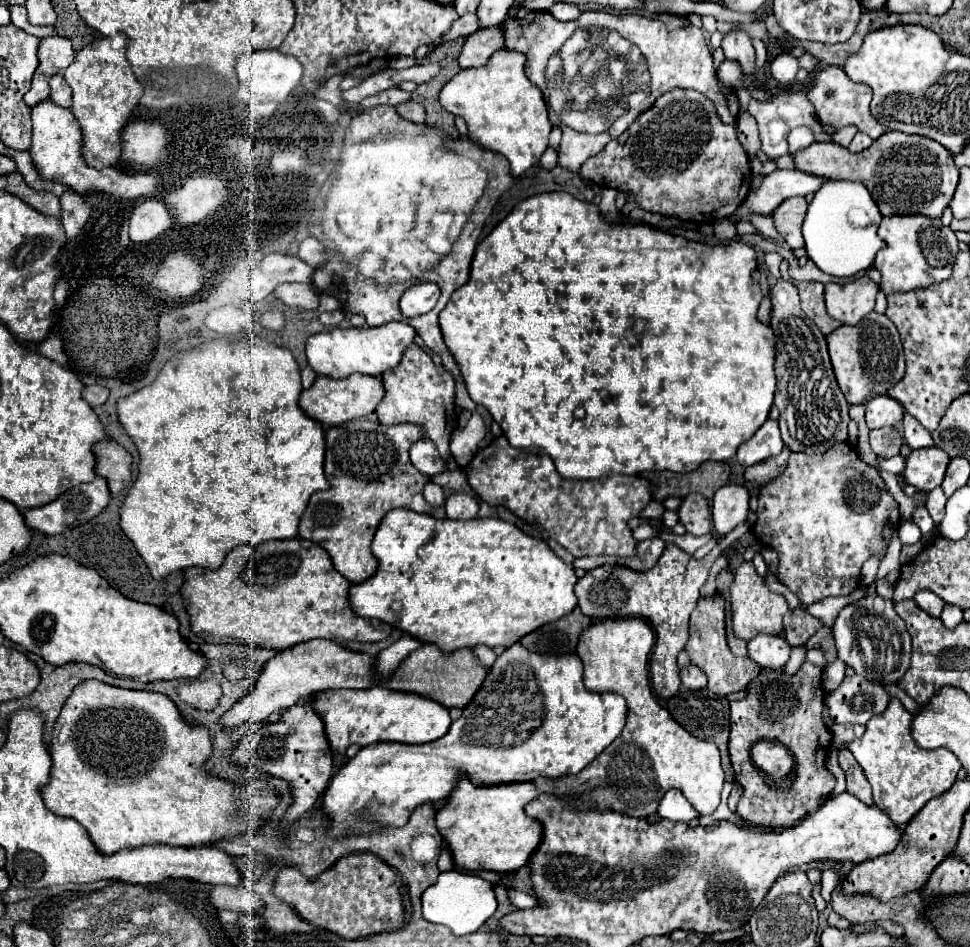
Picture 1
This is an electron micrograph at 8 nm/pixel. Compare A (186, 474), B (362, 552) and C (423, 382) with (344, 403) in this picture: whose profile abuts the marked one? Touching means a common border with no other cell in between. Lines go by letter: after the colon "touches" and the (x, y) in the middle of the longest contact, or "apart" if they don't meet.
A: touches (306, 413)
B: touches (348, 420)
C: touches (382, 397)

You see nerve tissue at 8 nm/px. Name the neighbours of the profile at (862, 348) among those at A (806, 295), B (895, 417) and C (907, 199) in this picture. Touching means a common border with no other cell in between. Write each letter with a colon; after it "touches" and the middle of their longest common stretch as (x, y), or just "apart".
A: touches (833, 330)
B: touches (875, 395)
C: apart

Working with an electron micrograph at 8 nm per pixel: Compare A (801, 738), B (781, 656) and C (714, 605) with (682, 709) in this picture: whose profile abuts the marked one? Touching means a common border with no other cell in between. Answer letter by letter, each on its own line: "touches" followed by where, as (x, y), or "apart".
A: touches (729, 732)
B: apart
C: touches (715, 693)

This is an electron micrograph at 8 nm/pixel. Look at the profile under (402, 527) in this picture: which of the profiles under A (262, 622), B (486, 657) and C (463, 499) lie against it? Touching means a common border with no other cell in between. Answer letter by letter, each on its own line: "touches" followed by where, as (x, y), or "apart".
A: touches (363, 616)
B: touches (481, 644)
C: touches (458, 519)

